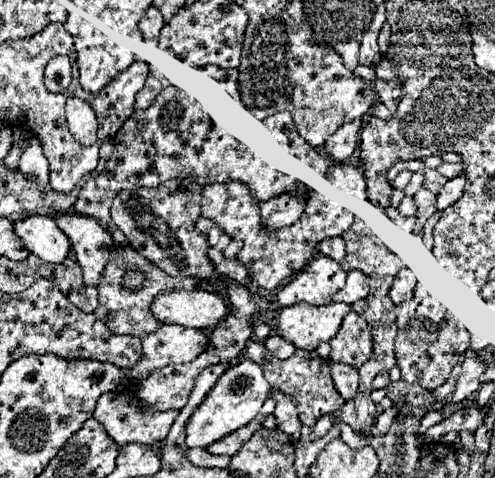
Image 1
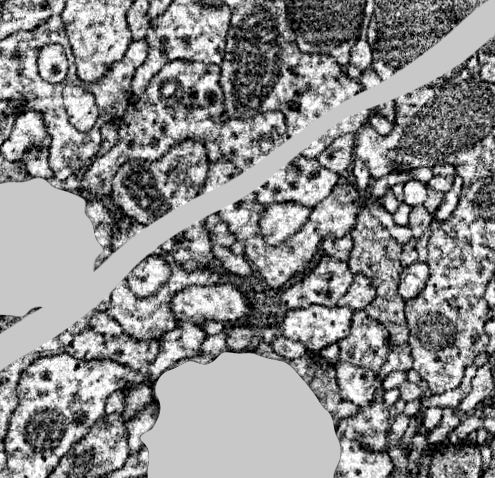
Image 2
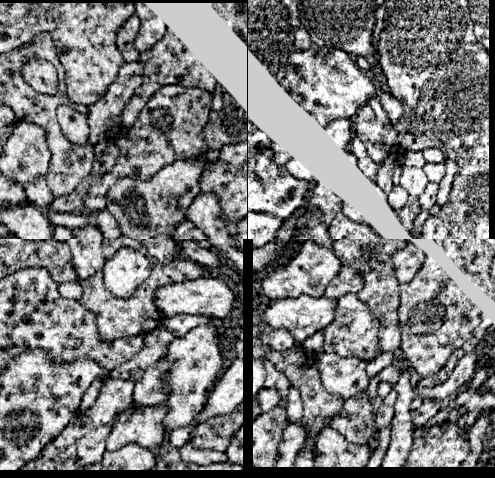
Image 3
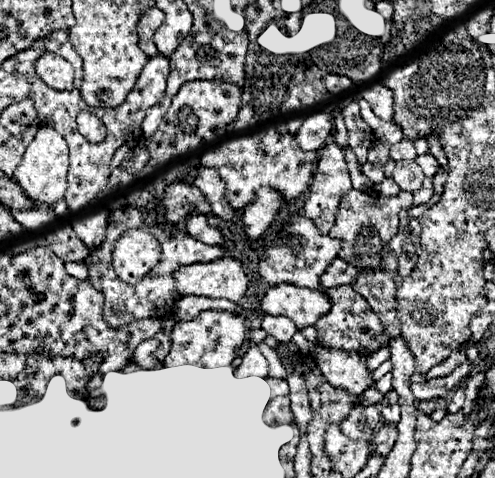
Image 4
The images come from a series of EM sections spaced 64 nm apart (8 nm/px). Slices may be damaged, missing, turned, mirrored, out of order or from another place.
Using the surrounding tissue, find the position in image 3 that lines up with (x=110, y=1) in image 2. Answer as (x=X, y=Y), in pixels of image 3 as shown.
(x=102, y=25)

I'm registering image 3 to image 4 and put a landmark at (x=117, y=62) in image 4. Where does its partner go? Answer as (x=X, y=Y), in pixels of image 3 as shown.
(x=94, y=61)

